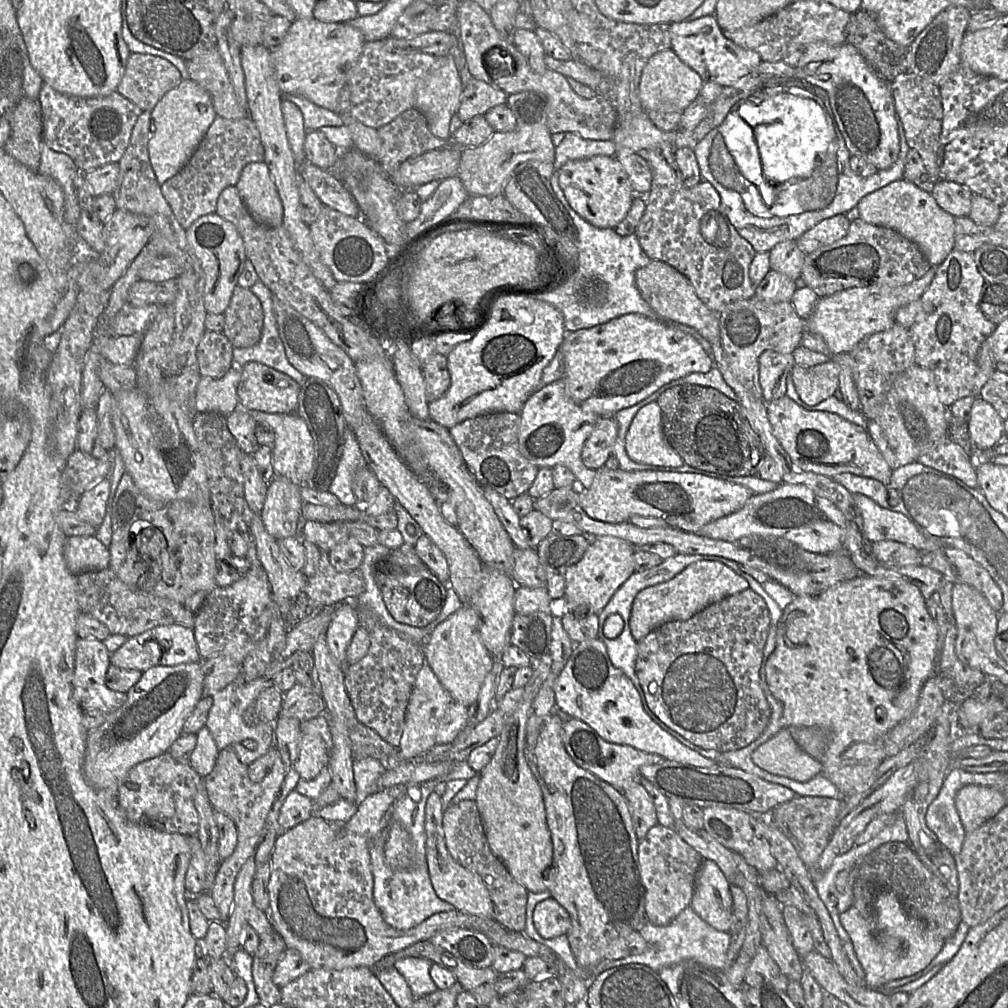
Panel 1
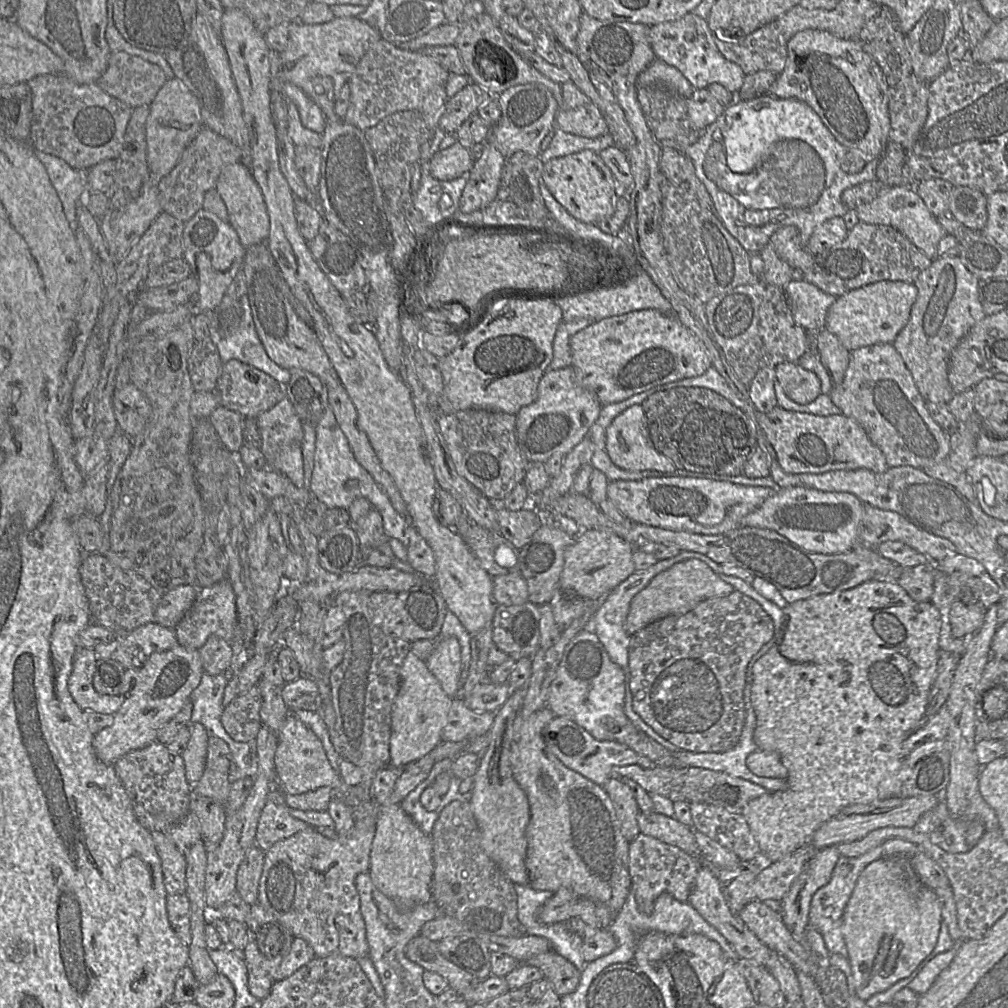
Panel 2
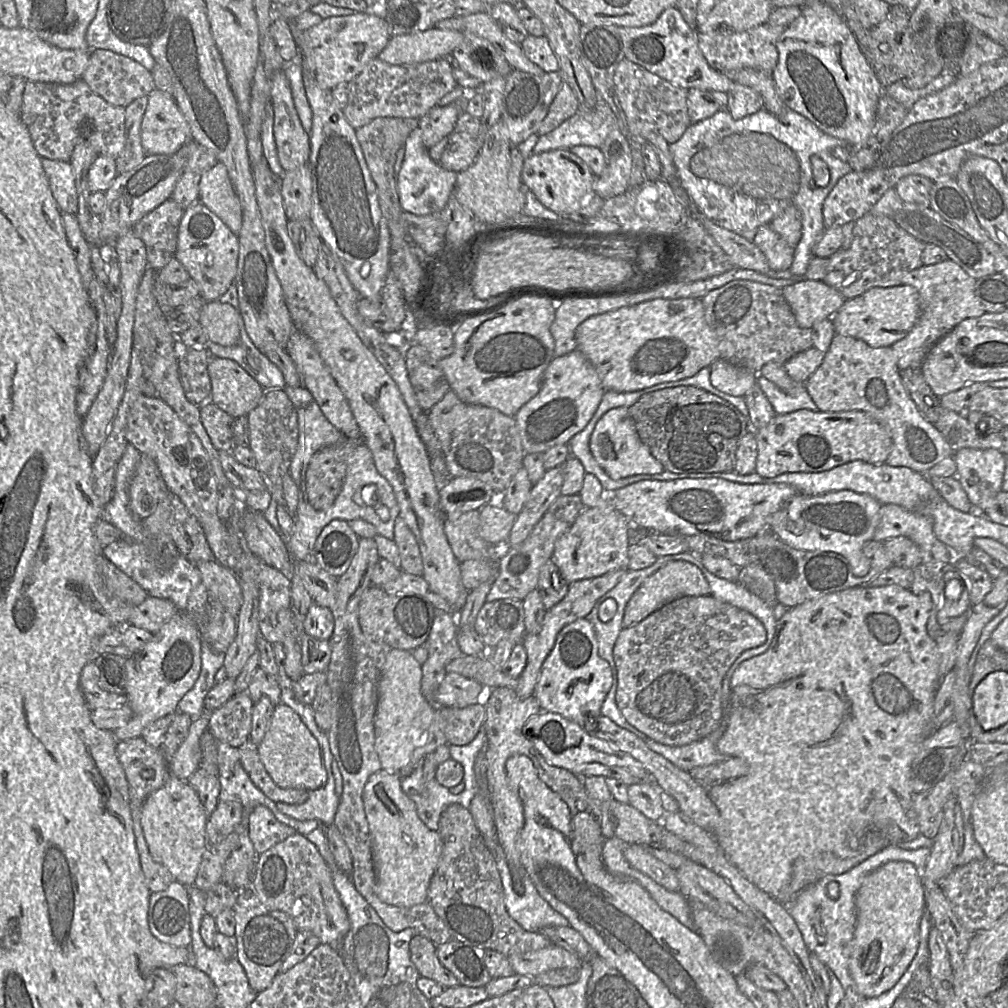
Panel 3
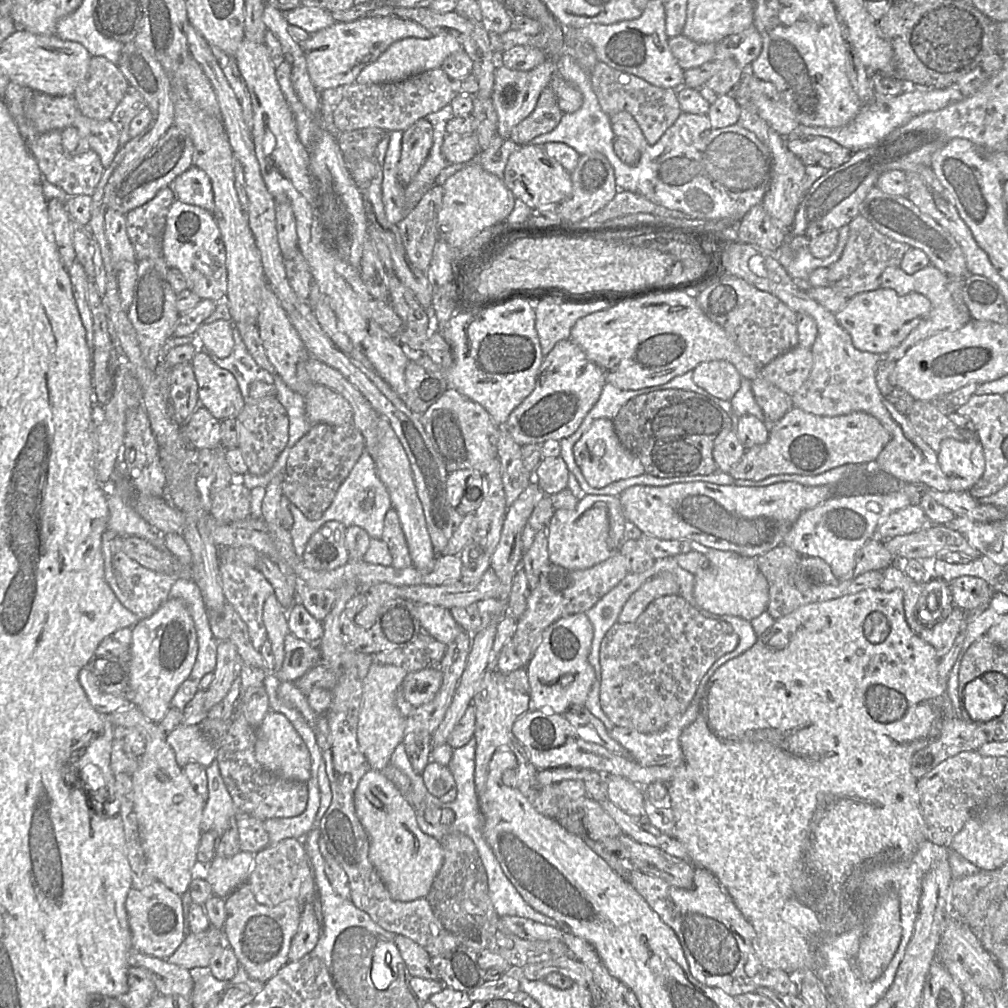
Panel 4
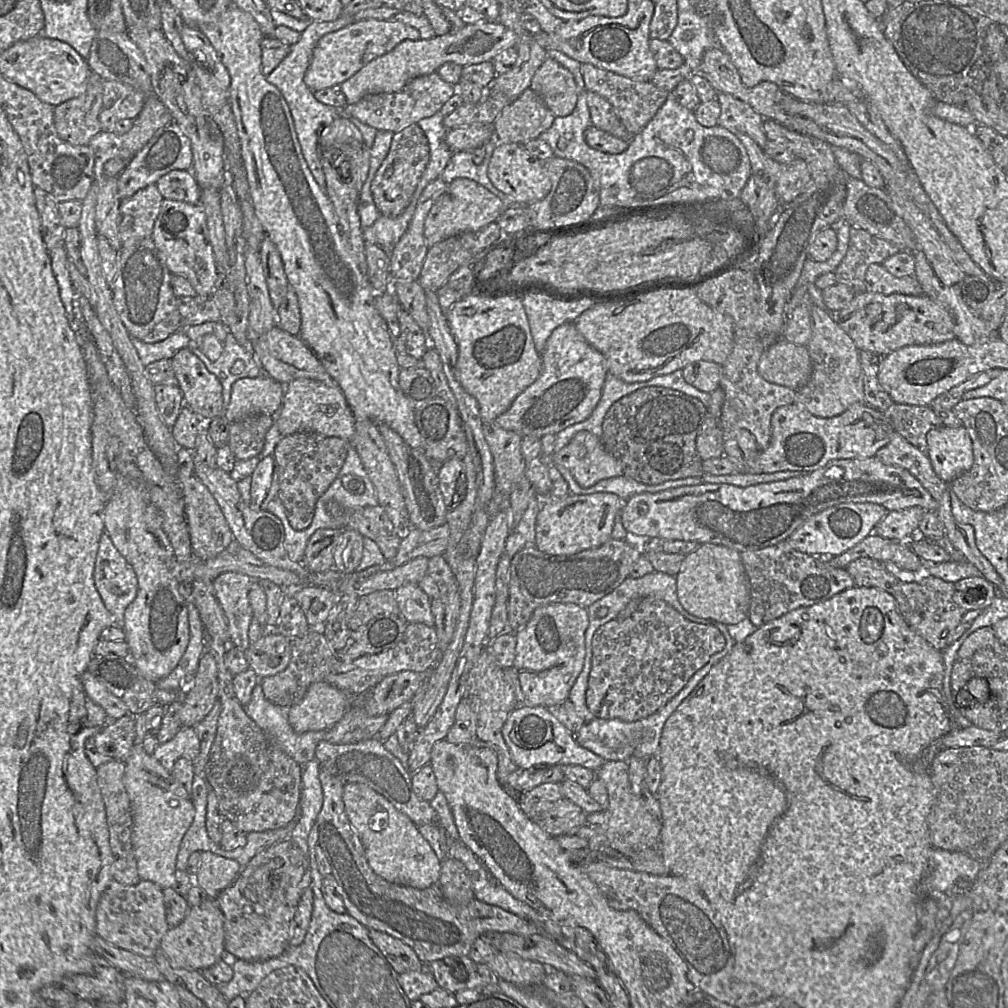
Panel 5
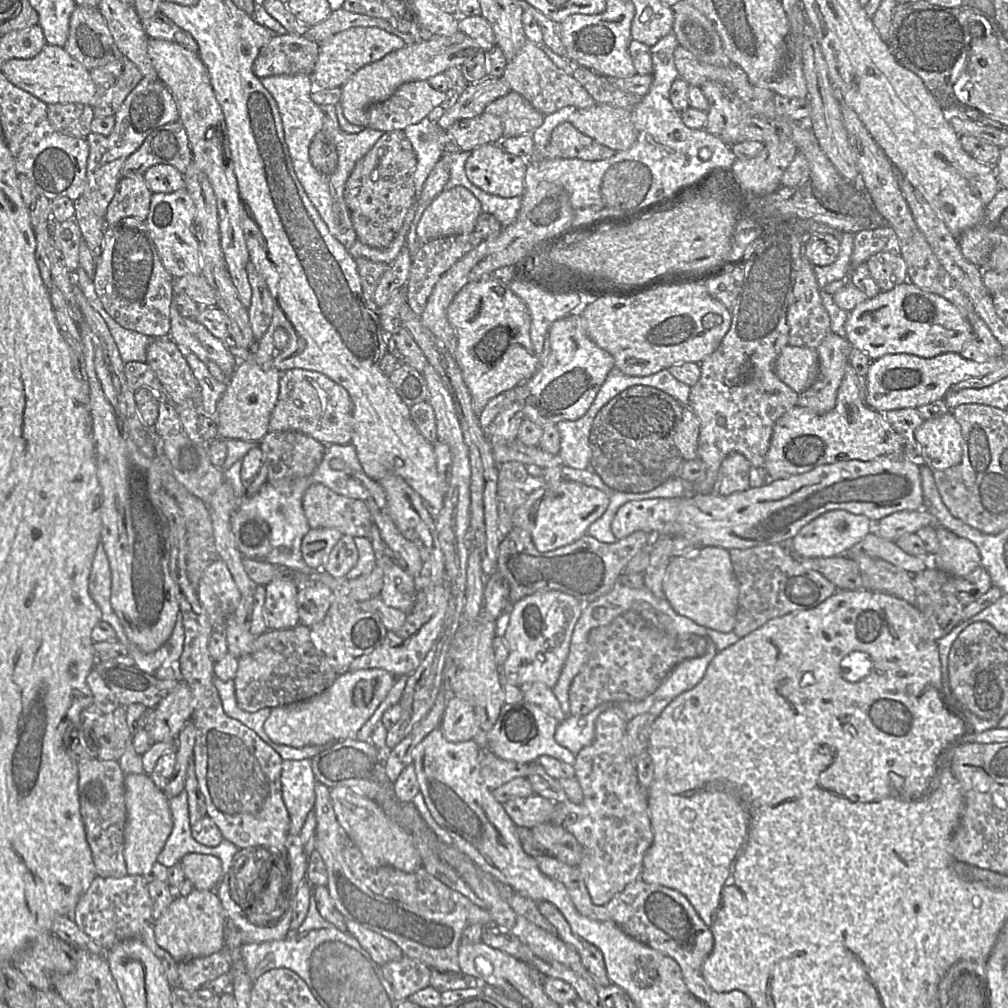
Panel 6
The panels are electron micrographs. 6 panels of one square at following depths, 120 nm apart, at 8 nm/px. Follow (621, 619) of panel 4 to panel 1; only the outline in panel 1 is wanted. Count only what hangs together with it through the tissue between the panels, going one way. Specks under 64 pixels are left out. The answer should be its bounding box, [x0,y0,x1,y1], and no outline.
[629,562,749,642]

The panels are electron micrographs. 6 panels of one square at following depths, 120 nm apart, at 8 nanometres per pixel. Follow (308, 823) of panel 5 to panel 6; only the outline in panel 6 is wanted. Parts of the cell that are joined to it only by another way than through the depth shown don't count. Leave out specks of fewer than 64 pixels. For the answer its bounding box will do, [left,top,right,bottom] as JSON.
[281,760,316,835]

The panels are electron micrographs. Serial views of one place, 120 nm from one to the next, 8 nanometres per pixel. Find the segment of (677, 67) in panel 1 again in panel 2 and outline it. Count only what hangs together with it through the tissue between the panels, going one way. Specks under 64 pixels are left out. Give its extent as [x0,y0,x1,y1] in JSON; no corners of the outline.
[637,59,695,98]

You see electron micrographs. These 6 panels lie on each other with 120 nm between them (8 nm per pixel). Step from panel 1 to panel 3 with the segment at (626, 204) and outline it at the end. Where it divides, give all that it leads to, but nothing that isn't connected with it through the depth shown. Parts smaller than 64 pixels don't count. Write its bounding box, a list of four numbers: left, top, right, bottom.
[520,149,595,215]

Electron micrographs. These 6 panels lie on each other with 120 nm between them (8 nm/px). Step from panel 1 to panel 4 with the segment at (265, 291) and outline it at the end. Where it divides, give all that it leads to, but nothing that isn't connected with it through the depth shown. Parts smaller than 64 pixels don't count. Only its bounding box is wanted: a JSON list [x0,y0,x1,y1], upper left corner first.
[198,327,274,398]

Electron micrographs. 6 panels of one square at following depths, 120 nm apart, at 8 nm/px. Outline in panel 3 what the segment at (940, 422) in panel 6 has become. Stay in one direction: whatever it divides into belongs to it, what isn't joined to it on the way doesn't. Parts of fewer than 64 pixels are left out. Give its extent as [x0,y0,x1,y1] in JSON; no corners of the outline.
[953,448,1005,509]

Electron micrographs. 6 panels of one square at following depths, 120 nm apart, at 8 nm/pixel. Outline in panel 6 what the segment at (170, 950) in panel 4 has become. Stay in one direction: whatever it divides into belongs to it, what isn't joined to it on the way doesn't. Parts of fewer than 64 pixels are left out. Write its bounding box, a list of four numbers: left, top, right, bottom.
[72,874,153,950]

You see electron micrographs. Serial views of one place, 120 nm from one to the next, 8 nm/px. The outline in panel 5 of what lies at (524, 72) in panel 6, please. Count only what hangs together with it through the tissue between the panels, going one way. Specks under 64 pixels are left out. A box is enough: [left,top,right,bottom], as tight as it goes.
[529,58,633,141]

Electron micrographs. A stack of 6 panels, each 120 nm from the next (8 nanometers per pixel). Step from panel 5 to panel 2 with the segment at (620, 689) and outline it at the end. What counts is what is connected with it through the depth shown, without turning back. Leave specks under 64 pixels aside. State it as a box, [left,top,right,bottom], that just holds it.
[628,591,774,753]

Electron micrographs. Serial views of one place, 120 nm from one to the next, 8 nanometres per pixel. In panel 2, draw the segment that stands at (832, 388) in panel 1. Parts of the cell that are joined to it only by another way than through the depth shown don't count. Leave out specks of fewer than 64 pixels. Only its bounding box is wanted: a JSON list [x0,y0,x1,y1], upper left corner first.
[775,362,821,404]

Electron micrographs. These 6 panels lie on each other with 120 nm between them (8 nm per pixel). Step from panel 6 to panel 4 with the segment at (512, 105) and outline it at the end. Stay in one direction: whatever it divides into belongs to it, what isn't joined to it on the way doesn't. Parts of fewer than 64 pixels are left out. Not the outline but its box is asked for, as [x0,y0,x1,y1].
[509,87,563,145]

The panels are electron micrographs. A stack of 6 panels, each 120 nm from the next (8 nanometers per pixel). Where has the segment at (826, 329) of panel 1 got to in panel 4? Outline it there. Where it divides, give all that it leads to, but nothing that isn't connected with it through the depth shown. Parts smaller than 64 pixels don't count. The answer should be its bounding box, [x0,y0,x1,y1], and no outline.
[834,288,931,355]

